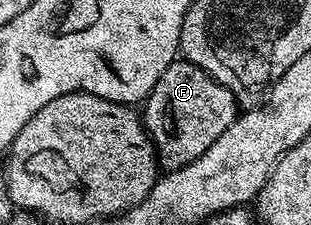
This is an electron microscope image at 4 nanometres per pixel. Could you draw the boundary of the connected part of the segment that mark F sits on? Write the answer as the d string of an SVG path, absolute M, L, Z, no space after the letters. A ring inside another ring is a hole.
M184 57L163 69L163 77L155 81L155 89L143 100L144 107L145 129L165 171L178 171L183 165L203 157L203 153L227 133L239 114L239 104L233 94Z

